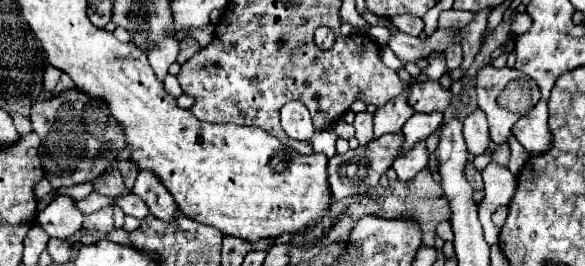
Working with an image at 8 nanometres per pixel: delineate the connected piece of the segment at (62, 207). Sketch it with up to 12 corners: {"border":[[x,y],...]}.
{"border":[[57,195],[37,223],[49,237],[67,239],[83,227],[69,195]]}

